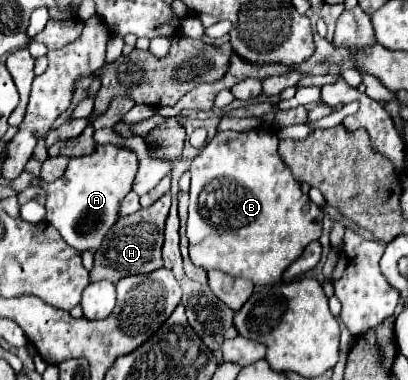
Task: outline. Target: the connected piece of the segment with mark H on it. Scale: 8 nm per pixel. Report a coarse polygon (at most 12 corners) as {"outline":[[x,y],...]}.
{"outline":[[170,194],[122,216],[90,280],[162,268]]}

